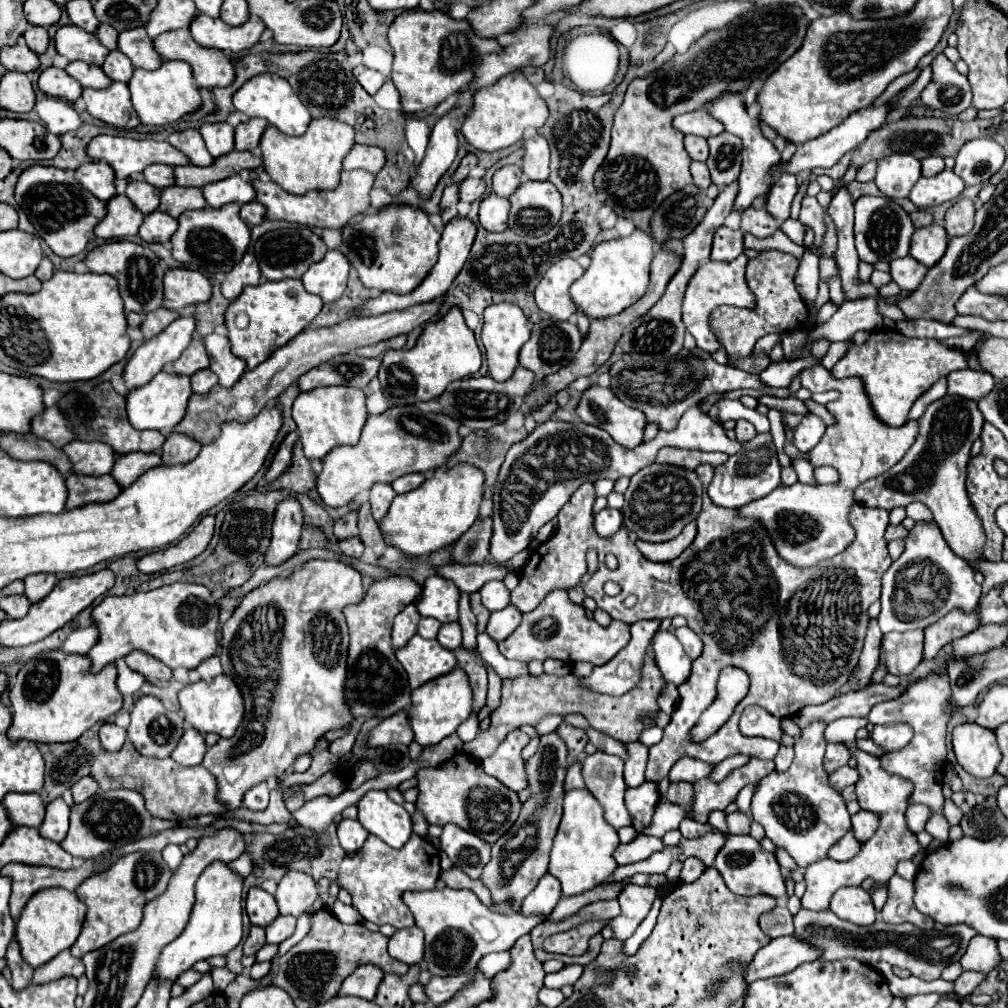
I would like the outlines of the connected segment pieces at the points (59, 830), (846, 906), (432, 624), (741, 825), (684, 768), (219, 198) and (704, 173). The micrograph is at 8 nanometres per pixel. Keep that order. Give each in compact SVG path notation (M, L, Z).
M62 797L50 801L46 805L46 819L40 825L40 835L60 843L68 831L68 815L70 815L70 807L64 803Z
M844 887L834 893L830 909L844 921L854 925L872 925L876 921L876 909L872 905L870 893L862 887Z
M422 617L418 623L418 635L426 637L426 639L436 639L440 629L440 621L432 619L432 617Z
M736 811L736 813L730 813L728 817L726 817L726 825L728 825L728 833L746 833L746 823L750 823L752 819L750 819L750 815L746 815L746 813L740 813L740 811Z
M684 757L670 769L670 783L680 783L680 781L694 783L694 781L704 779L710 771L712 771L712 767L708 763Z
M238 175L228 177L224 181L214 181L212 185L206 185L202 189L204 199L210 207L220 209L226 203L250 203L256 197L256 191L252 187L252 183L242 181Z
M692 161L690 163L690 173L692 173L692 177L694 177L694 183L698 185L698 187L708 187L710 185L710 173L708 173L708 167L706 167L706 163L696 163L696 161Z

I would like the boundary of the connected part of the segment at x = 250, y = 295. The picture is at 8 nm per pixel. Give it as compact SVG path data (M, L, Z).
M282 279L282 281L264 281L256 287L246 287L230 305L226 307L226 327L228 339L232 343L232 353L242 357L248 369L254 369L266 361L276 349L294 339L304 331L310 321L320 313L322 299L310 295L300 279Z

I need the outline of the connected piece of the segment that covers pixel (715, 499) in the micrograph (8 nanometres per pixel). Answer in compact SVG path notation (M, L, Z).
M760 433L752 441L748 441L740 453L732 455L724 465L714 469L714 477L708 485L708 497L718 507L726 507L726 509L742 507L750 501L756 501L772 493L772 489L776 489L782 481L780 473L782 469L776 459L776 447L772 443L772 437L770 433Z

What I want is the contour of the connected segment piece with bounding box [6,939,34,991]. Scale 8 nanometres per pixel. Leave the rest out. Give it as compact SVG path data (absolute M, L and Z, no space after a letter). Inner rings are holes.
M12 939L12 945L8 945L8 953L6 953L6 959L8 959L8 967L12 971L12 987L14 989L24 989L30 985L32 981L32 975L34 975L34 967L28 965L22 957L20 957L20 945L16 939Z

